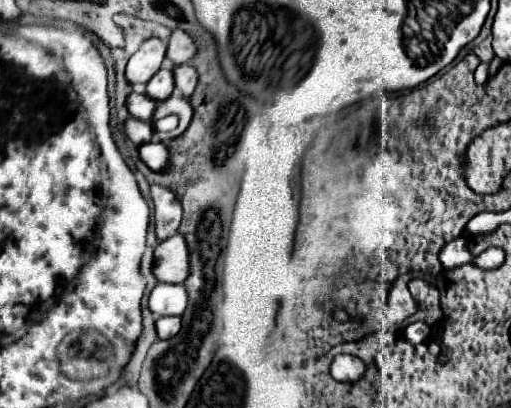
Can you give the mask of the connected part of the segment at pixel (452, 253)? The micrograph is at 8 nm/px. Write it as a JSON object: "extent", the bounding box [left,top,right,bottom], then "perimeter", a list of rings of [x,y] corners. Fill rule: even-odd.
{"extent":[440,238,473,268],"perimeter":[[[456,238],[450,244],[446,244],[440,252],[440,262],[444,268],[460,266],[471,262],[473,255],[466,248],[466,238]]]}

